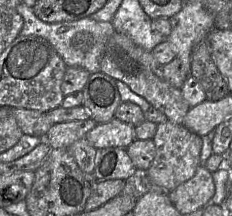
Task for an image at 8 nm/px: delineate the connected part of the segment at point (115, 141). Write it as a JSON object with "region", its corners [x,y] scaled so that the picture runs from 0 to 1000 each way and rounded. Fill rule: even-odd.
{"region":[[[487,546],[461,569],[418,574],[362,639],[418,694],[478,681],[543,690],[586,648],[582,588]]]}

